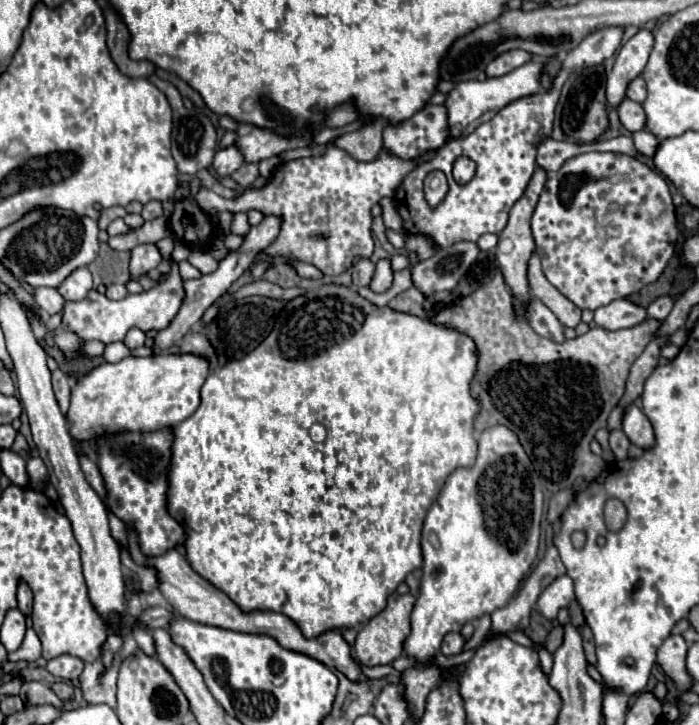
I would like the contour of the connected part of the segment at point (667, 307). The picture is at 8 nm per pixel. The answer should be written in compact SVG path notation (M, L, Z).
M659 297L659 299L655 299L655 301L647 307L647 313L649 313L649 317L663 321L663 319L671 313L673 303L675 303L673 297Z

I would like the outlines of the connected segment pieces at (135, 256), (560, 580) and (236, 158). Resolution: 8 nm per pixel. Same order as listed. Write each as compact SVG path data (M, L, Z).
M155 243L137 245L131 251L131 267L129 267L131 279L139 279L147 271L159 267L161 261L163 261L163 255L161 255L161 251L159 251L159 247Z
M563 575L563 577L557 577L539 597L537 601L537 607L539 607L539 613L547 619L547 621L555 621L557 619L557 613L561 607L569 607L569 603L575 599L575 593L573 593L573 579Z
M235 145L227 147L227 149L221 149L215 153L215 159L213 159L213 169L217 171L219 177L229 177L235 169L239 169L243 165L243 157L239 153L239 149Z

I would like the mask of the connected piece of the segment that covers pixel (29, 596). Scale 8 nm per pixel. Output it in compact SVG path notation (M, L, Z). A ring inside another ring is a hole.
M21 583L19 589L17 589L17 601L19 601L19 611L25 617L29 617L31 611L33 611L33 593L25 583Z

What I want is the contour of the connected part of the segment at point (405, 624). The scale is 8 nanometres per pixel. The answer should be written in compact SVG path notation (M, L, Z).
M391 593L387 597L387 607L375 617L371 617L367 625L363 625L363 629L357 633L357 639L355 639L355 655L365 667L389 665L393 659L397 659L403 653L403 641L411 631L409 617L413 611L413 603L415 603L415 597L411 593L407 595Z

